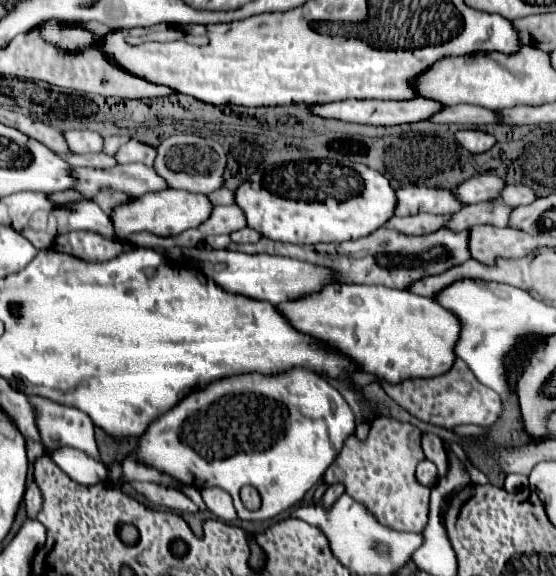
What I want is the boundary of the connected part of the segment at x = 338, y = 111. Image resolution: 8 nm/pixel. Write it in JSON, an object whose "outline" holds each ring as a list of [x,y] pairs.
{"outline":[[[412,98],[402,102],[384,100],[342,100],[322,106],[314,106],[314,114],[324,118],[336,118],[344,122],[374,124],[374,126],[394,126],[410,124],[420,120],[430,120],[444,106],[430,98]]]}

